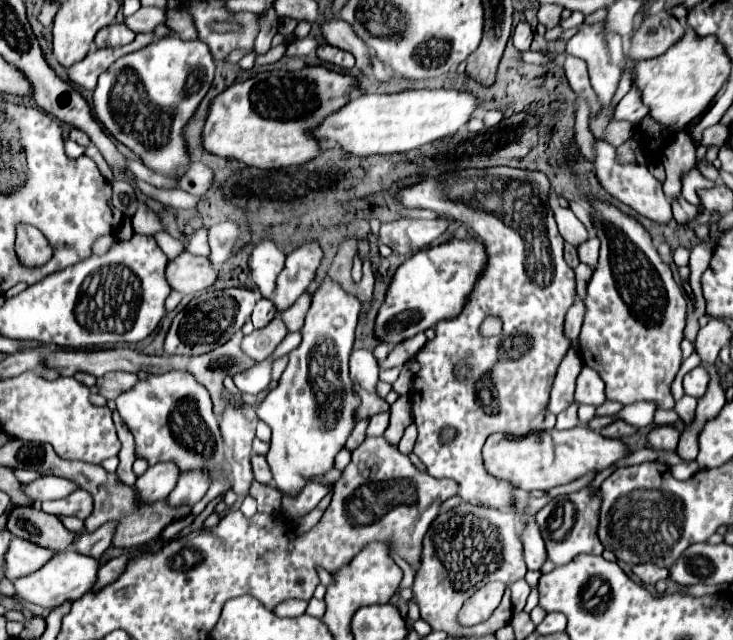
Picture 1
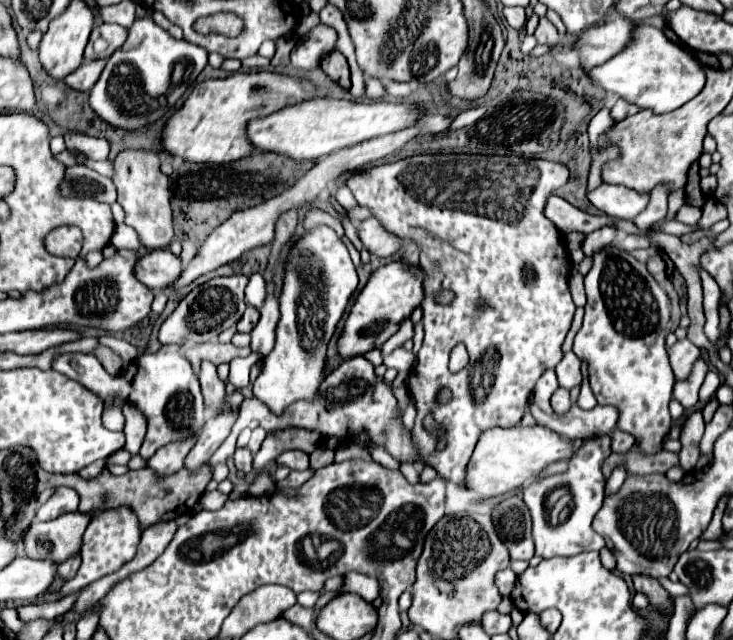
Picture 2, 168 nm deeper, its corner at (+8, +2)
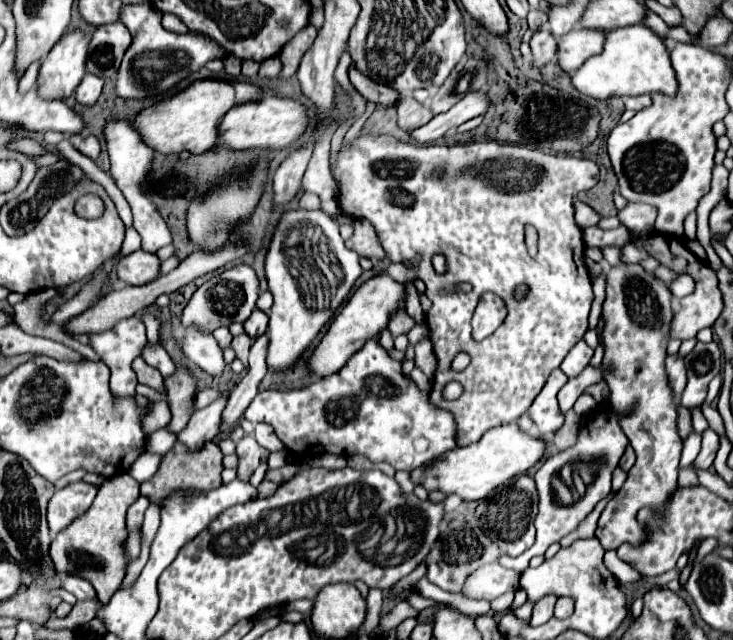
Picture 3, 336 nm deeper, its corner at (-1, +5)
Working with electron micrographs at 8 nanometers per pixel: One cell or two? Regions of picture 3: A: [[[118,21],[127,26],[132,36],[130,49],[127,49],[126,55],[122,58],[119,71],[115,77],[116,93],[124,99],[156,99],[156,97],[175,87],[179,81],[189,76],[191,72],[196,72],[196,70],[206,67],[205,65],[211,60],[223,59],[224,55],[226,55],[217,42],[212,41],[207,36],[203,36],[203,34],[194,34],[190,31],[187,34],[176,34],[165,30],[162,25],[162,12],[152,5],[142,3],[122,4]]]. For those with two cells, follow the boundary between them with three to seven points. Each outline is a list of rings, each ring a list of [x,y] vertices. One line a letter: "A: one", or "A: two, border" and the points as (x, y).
A: one

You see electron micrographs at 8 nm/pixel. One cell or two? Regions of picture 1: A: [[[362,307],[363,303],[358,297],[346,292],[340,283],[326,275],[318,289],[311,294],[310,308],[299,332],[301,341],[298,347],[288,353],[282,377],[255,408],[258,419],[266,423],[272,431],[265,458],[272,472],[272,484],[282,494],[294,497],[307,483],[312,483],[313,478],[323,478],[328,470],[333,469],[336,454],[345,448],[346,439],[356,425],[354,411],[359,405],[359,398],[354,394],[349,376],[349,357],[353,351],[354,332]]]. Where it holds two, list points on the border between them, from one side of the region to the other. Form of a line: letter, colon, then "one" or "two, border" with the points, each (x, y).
A: one

